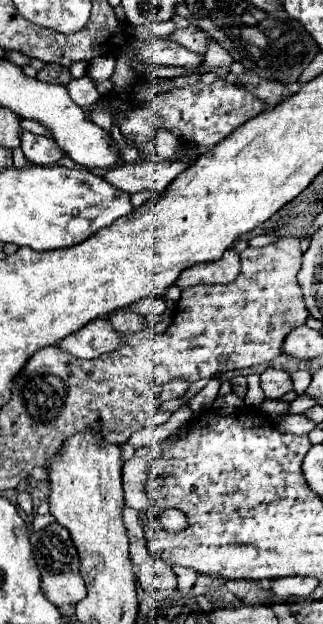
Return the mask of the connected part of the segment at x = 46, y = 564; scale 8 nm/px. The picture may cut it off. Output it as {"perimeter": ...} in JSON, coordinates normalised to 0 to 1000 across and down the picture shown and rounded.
{"perimeter":[[[167,837],[124,853],[99,853],[93,872],[99,872],[99,888],[105,888],[105,897],[111,897],[111,907],[124,910],[130,946],[149,955],[149,962],[173,974],[235,971],[266,955],[266,939],[260,939],[260,929],[241,917],[241,885],[223,872],[217,853],[198,843]]]}

